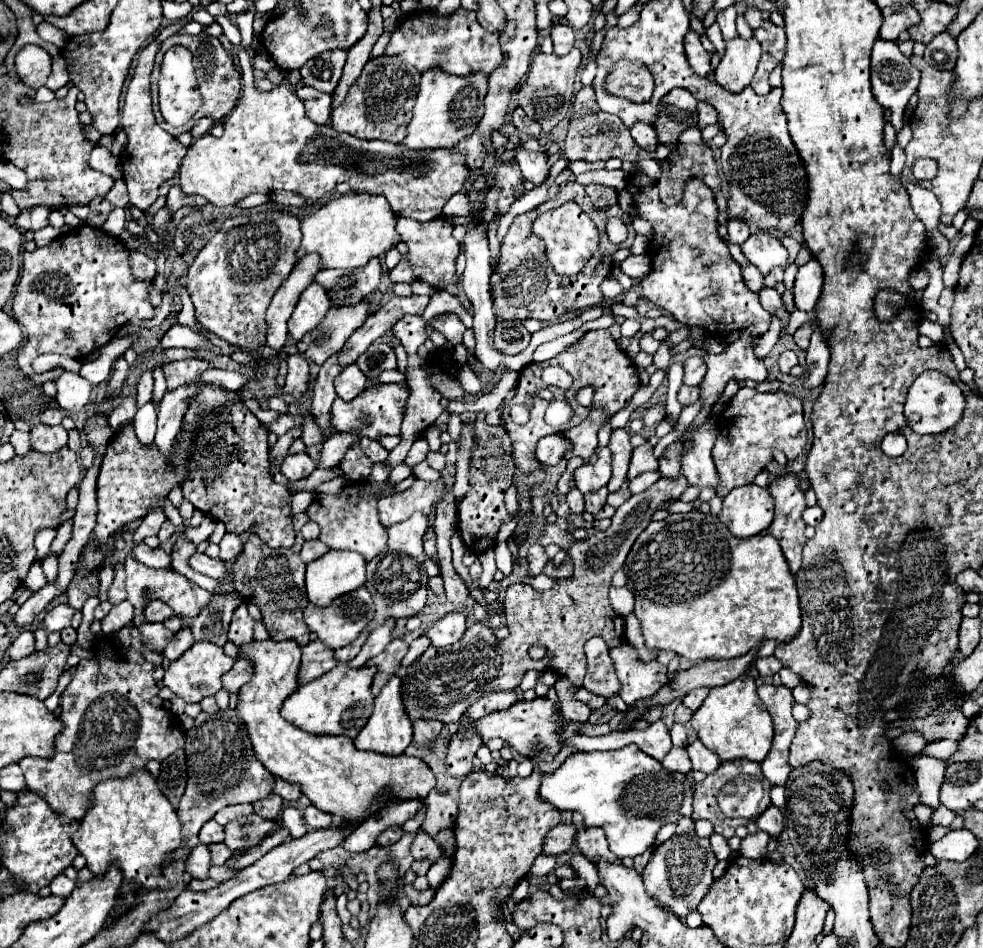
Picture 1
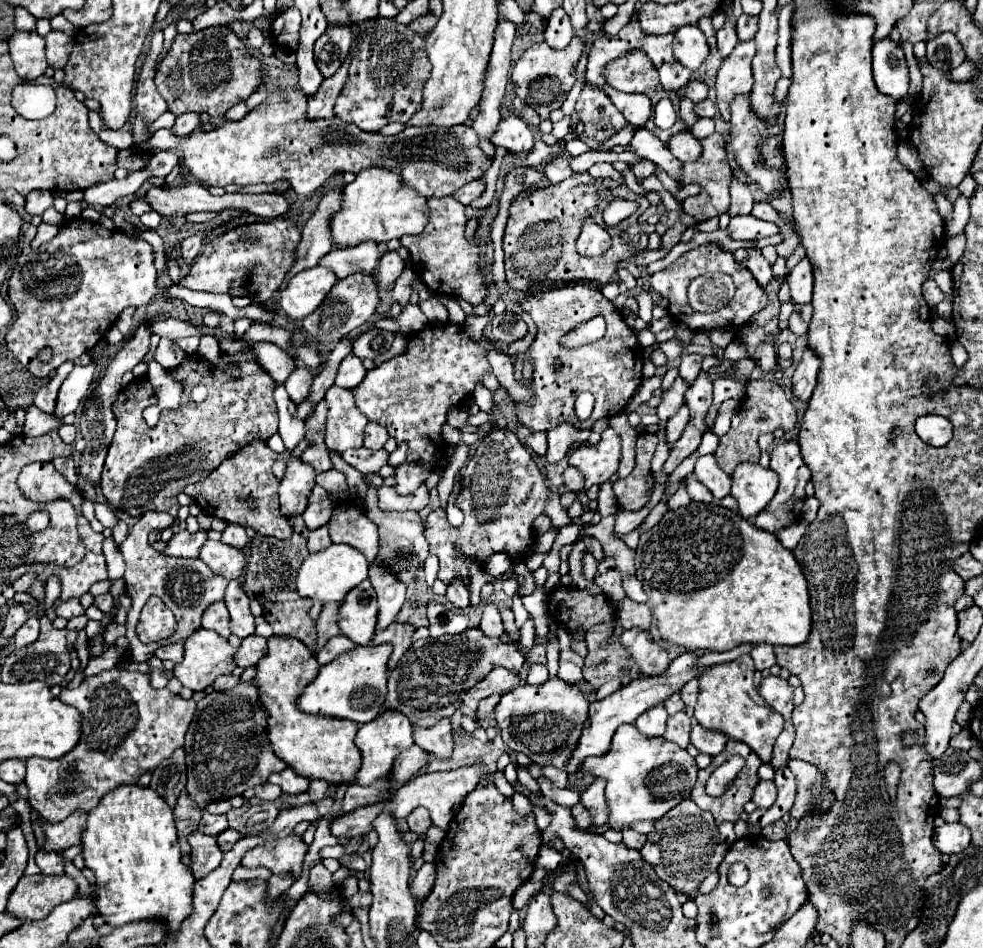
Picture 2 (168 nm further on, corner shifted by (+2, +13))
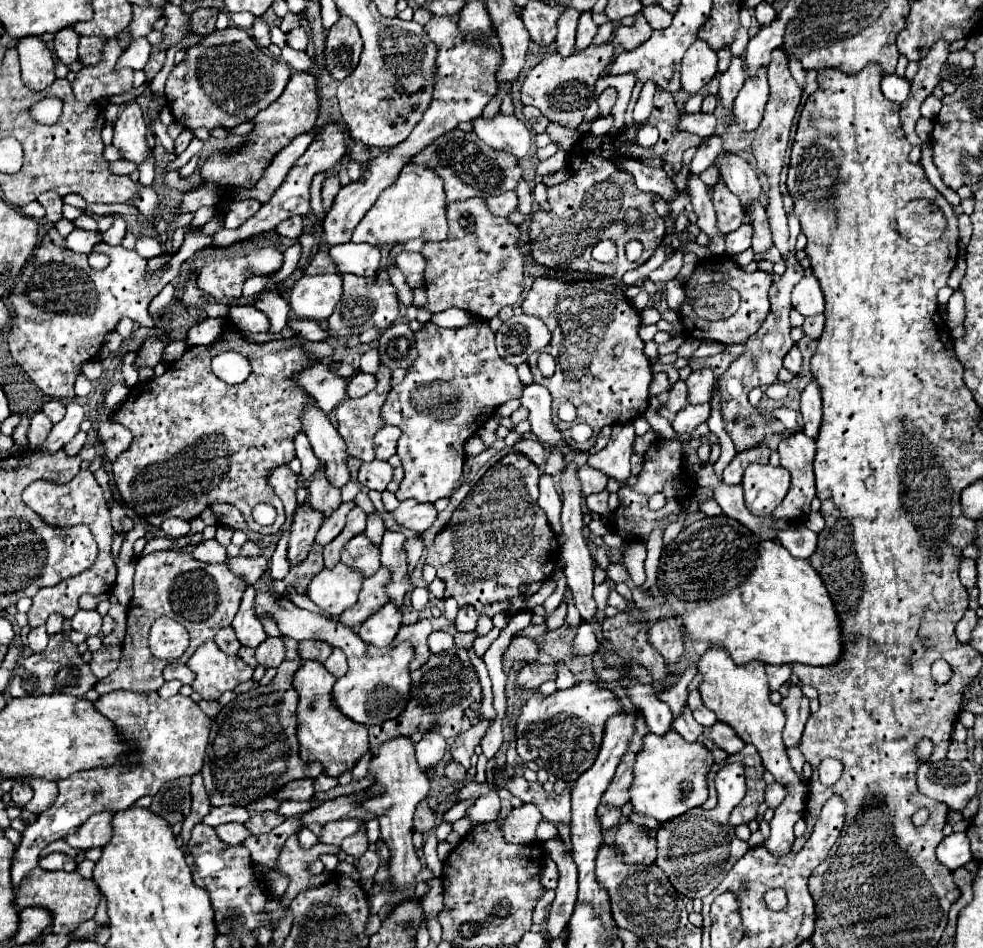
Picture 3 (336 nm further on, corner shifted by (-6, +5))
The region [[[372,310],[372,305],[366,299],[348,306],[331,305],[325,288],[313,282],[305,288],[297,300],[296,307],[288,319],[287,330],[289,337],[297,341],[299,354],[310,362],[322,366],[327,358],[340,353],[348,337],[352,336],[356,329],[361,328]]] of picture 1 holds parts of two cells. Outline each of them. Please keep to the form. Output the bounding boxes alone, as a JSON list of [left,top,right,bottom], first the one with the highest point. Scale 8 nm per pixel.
[[287,283,331,341],[297,299,372,366]]

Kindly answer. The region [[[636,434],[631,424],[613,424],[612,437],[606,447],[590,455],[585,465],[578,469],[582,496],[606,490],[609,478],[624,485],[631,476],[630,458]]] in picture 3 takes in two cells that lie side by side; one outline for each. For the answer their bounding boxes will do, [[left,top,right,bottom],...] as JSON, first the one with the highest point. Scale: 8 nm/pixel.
[[587,424,636,485],[577,462,609,498]]

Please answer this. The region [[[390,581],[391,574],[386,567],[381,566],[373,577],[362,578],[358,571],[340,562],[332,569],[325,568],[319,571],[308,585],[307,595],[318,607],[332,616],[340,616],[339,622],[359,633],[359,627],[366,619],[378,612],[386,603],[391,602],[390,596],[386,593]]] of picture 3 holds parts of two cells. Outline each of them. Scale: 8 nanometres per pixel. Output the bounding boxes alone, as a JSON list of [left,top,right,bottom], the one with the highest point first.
[[307,562,364,616],[339,566,391,633]]

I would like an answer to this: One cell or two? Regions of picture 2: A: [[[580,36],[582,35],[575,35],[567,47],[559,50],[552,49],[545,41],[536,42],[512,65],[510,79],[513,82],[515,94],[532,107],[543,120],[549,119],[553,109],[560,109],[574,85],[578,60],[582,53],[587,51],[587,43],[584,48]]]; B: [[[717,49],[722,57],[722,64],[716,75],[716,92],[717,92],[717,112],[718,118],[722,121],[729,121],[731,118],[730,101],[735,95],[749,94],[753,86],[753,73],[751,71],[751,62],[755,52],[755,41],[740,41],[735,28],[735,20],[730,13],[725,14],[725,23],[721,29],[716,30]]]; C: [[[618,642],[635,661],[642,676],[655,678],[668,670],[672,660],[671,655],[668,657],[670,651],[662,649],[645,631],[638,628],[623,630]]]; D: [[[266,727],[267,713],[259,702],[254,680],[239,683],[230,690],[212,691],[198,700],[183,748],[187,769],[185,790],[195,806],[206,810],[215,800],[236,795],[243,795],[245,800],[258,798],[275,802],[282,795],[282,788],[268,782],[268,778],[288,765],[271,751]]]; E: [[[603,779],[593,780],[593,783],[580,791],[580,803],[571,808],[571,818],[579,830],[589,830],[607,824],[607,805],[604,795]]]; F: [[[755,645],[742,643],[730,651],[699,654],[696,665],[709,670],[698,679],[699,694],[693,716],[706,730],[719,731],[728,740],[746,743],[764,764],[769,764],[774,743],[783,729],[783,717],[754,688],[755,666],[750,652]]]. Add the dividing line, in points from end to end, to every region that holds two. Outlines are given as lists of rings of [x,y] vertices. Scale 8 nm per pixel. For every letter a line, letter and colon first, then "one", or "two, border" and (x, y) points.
A: one
B: two, border (739, 40), (732, 50), (723, 60)
C: one
D: two, border (267, 782), (252, 786), (243, 794)
E: two, border (581, 802), (589, 814), (591, 828)
F: two, border (749, 654), (743, 653), (731, 661), (715, 663), (708, 667)

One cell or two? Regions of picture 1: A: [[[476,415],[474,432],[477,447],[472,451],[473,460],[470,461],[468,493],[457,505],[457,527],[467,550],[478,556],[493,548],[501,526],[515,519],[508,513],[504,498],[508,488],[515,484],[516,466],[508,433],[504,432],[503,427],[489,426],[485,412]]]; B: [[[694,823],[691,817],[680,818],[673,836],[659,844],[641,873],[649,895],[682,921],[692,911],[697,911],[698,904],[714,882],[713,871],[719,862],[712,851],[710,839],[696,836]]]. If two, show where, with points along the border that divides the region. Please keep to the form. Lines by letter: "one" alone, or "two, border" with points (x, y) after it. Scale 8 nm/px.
A: one
B: one

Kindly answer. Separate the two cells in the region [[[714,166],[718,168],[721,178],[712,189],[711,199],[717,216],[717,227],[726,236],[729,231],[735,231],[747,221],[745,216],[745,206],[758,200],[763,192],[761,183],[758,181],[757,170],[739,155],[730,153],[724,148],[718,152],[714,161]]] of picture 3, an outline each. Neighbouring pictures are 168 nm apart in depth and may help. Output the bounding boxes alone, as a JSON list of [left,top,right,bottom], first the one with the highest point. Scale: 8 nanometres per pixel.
[[713,148,763,206],[711,180,747,236]]

